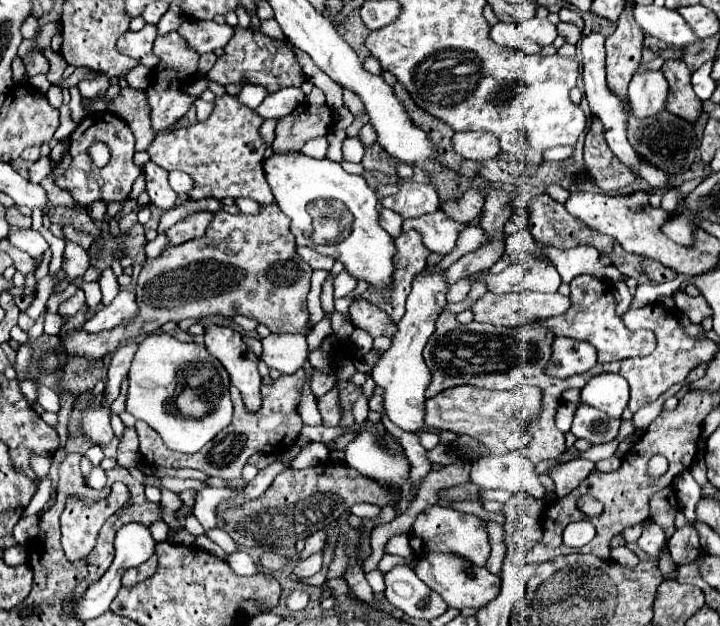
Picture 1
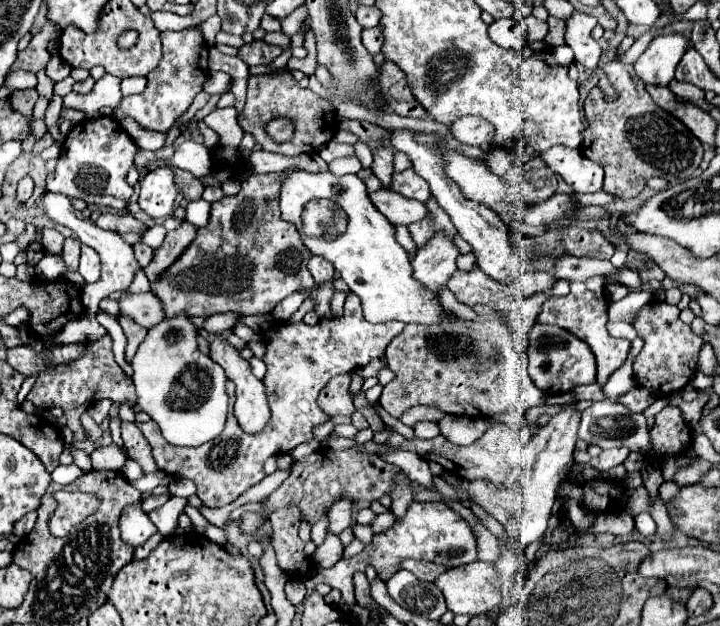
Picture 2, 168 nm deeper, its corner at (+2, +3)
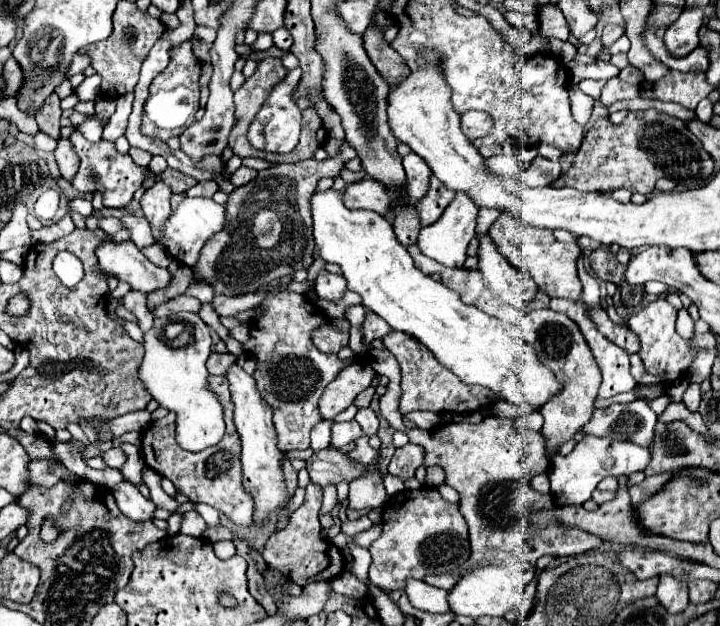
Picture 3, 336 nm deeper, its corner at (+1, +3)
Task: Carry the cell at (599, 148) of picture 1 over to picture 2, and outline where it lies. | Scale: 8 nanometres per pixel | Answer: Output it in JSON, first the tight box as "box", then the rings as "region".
{"box":[582,56,702,198],"region":[[[612,56],[604,62],[602,72],[618,96],[608,100],[602,88],[592,88],[584,100],[588,128],[582,132],[582,154],[598,162],[606,172],[602,190],[618,198],[634,198],[652,176],[662,176],[668,182],[692,178],[702,160],[702,142],[678,118],[652,102],[644,84],[636,78],[634,68],[624,64],[620,56]]]}

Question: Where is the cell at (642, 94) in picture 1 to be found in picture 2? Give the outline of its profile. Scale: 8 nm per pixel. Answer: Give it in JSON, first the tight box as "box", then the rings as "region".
{"box":[634,34,688,86],"region":[[[664,34],[654,38],[634,64],[638,78],[646,86],[668,86],[674,78],[676,64],[686,52],[686,46],[688,40],[682,34]]]}

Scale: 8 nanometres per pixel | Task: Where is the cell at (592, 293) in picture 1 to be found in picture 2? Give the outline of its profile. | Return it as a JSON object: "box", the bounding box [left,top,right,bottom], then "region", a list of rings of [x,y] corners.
{"box":[536,278,632,386],"region":[[[588,278],[584,282],[570,282],[570,294],[562,296],[562,298],[548,298],[542,304],[542,310],[536,318],[536,324],[554,324],[560,326],[568,332],[572,332],[574,336],[578,336],[580,340],[584,340],[590,350],[596,356],[596,364],[598,364],[598,384],[602,386],[608,380],[608,374],[612,374],[612,370],[620,368],[628,354],[630,354],[630,346],[632,342],[626,338],[612,338],[608,334],[608,314],[606,314],[606,288],[604,288],[604,278]]]}

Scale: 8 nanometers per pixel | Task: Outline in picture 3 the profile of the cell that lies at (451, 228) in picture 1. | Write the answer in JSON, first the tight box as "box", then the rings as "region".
{"box":[343,176,391,216],"region":[[[365,176],[363,180],[345,186],[343,204],[349,210],[363,208],[363,210],[373,210],[373,212],[377,212],[381,216],[387,216],[389,206],[391,206],[391,198],[389,198],[387,190],[379,182]]]}

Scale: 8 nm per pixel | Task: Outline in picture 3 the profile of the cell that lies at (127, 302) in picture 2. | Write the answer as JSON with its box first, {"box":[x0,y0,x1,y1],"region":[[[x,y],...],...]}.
{"box":[153,296,201,316],"region":[[[177,296],[169,302],[165,302],[165,306],[159,306],[153,316],[171,316],[171,314],[177,314],[177,312],[199,312],[201,304],[197,298],[191,298],[191,296]]]}

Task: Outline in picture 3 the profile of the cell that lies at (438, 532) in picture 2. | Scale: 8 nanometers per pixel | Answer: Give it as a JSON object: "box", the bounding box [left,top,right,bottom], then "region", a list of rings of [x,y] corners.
{"box":[369,486,471,590],"region":[[[421,486],[417,490],[403,490],[395,496],[389,496],[389,500],[383,506],[383,532],[381,536],[371,544],[369,548],[373,562],[369,568],[371,582],[381,590],[403,590],[407,578],[423,580],[429,574],[447,574],[455,568],[459,568],[471,554],[469,538],[467,538],[467,522],[459,512],[457,504],[449,504],[441,498],[437,488]]]}

